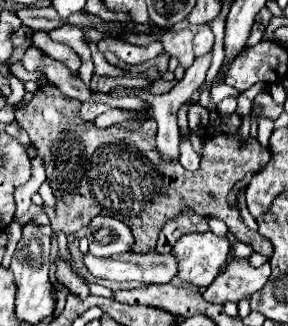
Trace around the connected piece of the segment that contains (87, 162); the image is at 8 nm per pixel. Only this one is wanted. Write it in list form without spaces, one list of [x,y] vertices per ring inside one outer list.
[[[36,92],[34,98],[16,112],[16,122],[28,132],[38,156],[46,162],[48,184],[56,198],[56,218],[50,220],[52,230],[74,234],[88,226],[94,216],[116,216],[124,220],[134,234],[134,252],[150,252],[166,220],[184,208],[200,216],[216,216],[226,222],[236,240],[250,244],[254,252],[272,256],[272,244],[258,232],[250,232],[242,222],[236,206],[228,206],[228,192],[248,174],[260,172],[270,160],[270,152],[254,138],[240,144],[236,134],[206,136],[204,156],[196,172],[188,172],[180,162],[164,162],[156,152],[156,124],[116,124],[112,128],[96,128],[78,116],[80,102],[66,98],[62,92]]]

